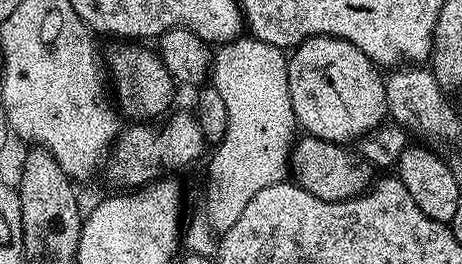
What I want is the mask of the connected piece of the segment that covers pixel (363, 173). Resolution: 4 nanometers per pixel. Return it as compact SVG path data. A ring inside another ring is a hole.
M307 135L301 138L301 141L299 138L295 142L290 154L290 173L295 184L310 191L310 195L323 201L348 201L352 197L359 197L373 184L374 166L359 152L352 150L351 153L348 150L351 148L335 141L323 141Z

